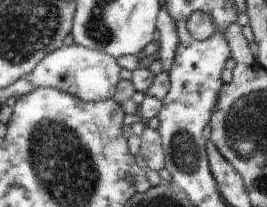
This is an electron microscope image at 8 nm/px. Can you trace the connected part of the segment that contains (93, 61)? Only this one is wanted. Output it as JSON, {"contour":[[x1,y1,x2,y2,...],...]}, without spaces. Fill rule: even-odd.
{"contour":[[75,44,62,45,58,50,46,55,28,76,34,88,53,87,59,91,65,91,69,95,78,96,84,101,98,102,113,100,117,85,121,81,119,73,121,73,119,65,108,53]]}

